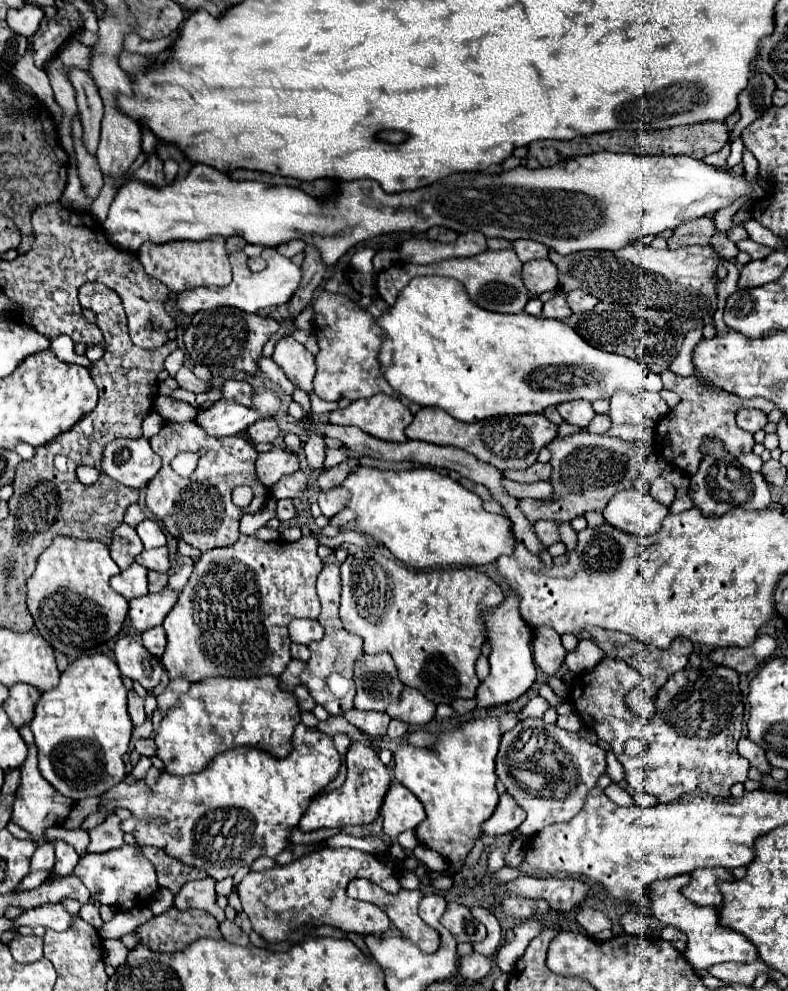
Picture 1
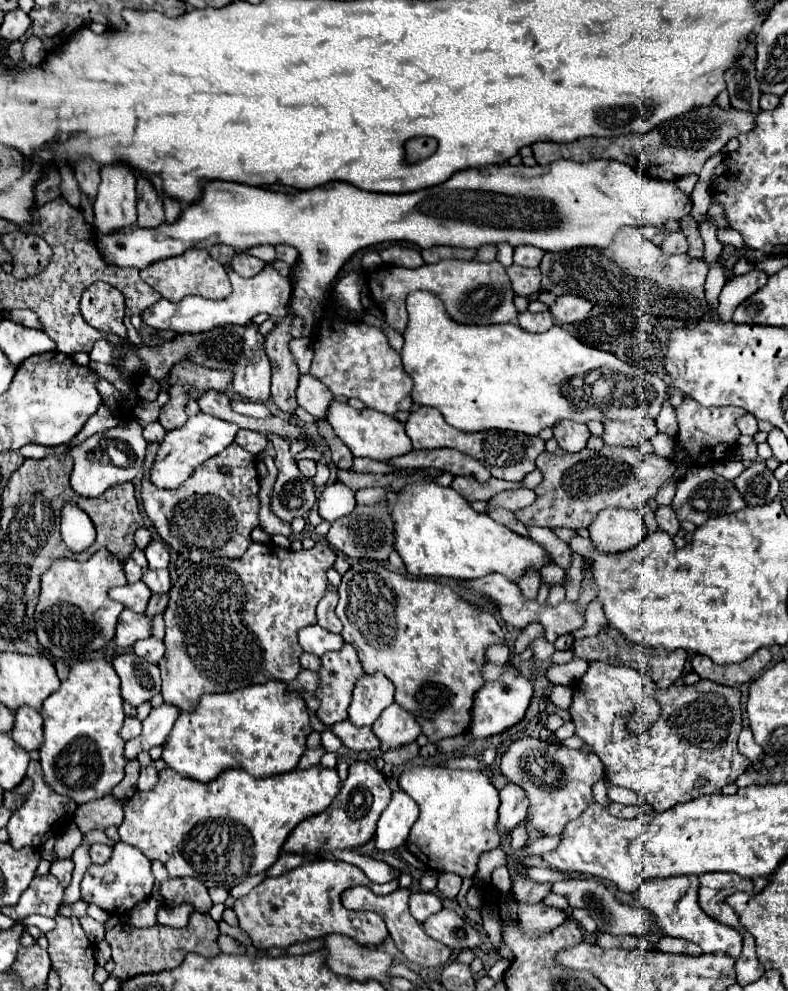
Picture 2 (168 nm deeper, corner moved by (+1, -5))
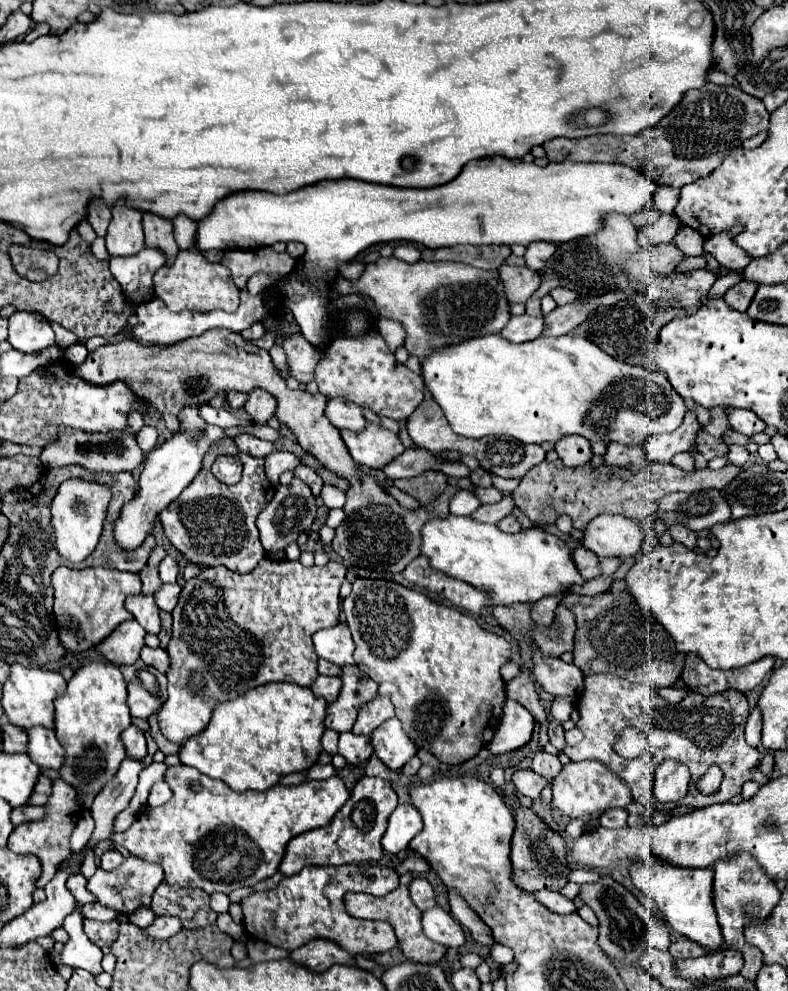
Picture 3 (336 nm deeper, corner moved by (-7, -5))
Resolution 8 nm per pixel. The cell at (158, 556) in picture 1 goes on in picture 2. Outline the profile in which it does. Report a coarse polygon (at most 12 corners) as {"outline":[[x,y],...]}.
{"outline":[[148,570],[142,582],[158,594],[168,594],[168,570]]}

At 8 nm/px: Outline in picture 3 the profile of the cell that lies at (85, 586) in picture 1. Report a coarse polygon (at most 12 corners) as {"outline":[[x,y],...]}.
{"outline":[[110,564],[52,574],[60,644],[96,648],[130,620],[140,578]]}

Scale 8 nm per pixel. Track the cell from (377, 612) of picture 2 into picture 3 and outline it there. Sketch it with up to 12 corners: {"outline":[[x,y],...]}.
{"outline":[[392,580],[342,606],[418,748],[492,740],[510,642]]}

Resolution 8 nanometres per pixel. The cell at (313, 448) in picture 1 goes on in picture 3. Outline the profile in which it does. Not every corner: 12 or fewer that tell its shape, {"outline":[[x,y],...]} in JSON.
{"outline":[[300,464],[294,474],[302,478],[314,492],[322,490],[322,478],[306,464]]}

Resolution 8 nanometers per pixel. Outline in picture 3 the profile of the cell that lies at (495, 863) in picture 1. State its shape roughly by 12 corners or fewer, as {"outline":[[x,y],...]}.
{"outline":[[492,946],[490,956],[500,966],[514,960],[508,946]]}

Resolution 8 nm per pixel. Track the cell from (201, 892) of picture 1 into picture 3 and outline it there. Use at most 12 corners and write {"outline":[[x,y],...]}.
{"outline":[[158,916],[144,932],[164,940],[180,928],[178,916]]}

